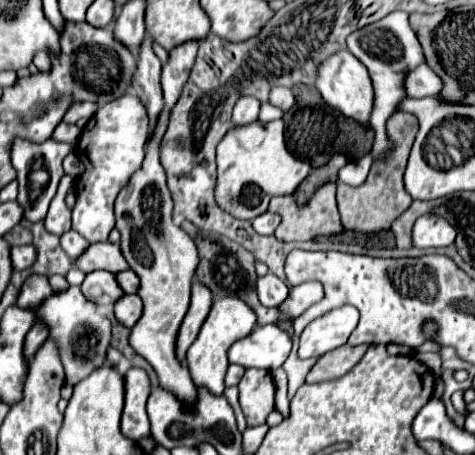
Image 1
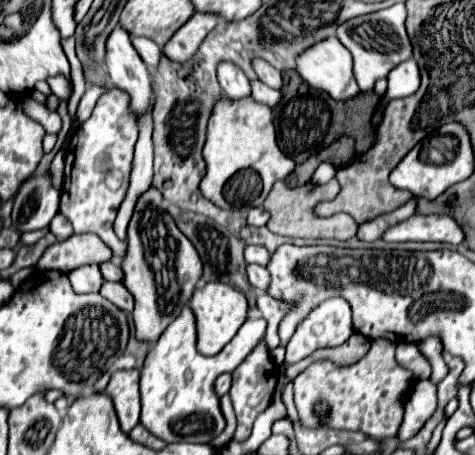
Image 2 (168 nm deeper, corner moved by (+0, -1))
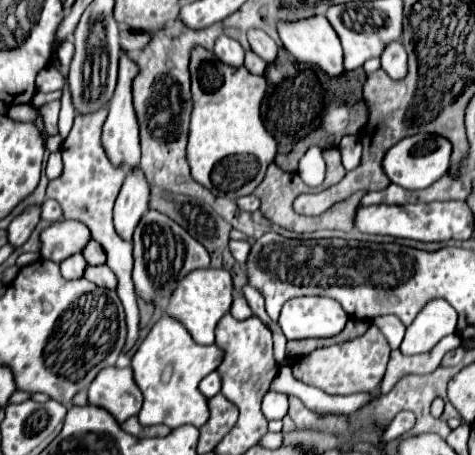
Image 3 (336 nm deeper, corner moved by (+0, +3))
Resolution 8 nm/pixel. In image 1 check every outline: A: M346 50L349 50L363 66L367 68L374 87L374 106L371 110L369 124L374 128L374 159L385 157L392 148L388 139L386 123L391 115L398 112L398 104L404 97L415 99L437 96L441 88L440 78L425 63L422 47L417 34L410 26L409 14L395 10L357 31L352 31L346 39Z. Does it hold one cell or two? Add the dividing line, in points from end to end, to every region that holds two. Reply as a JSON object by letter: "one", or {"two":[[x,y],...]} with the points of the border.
{"A":{"two":[[423,62],[412,67],[403,76],[402,89],[406,96]]}}

